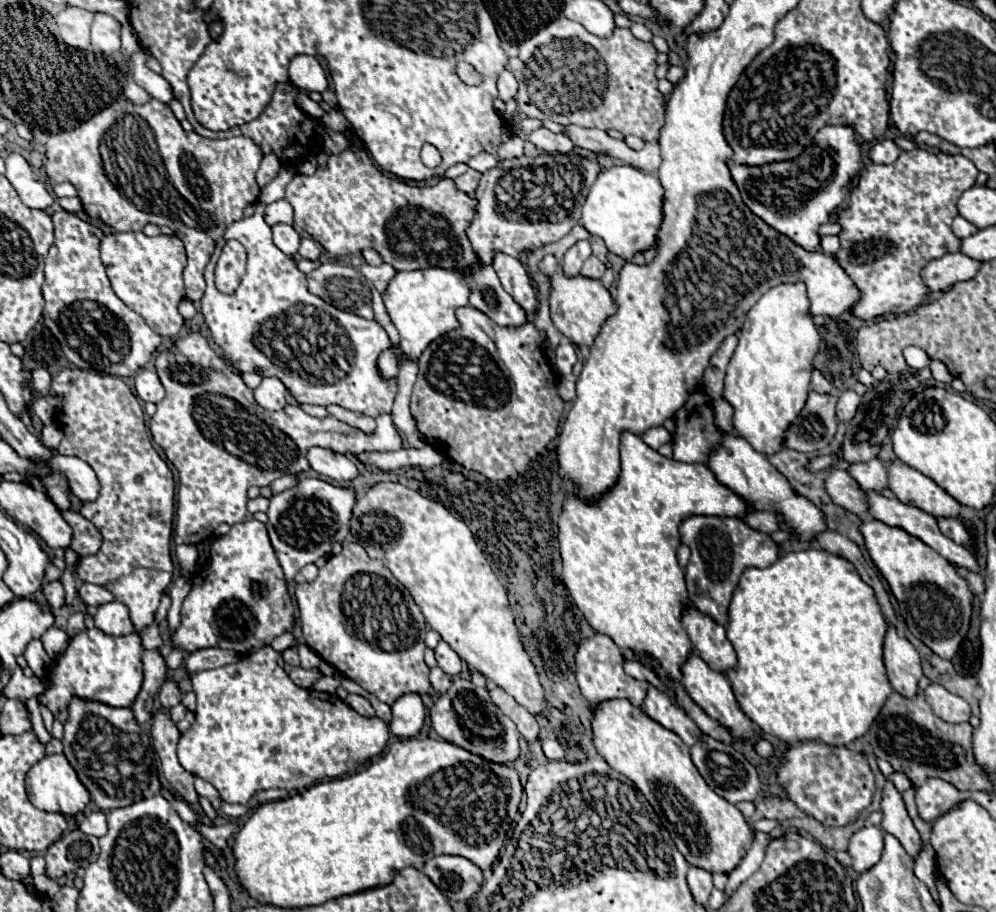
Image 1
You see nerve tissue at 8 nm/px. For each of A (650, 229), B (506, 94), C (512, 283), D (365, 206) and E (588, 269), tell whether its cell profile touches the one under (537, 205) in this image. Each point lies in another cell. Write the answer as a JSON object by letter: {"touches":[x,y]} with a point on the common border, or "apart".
{"A":{"touches":[585,197]},"B":"apart","C":{"touches":[505,253]},"D":{"touches":[469,238]},"E":"apart"}

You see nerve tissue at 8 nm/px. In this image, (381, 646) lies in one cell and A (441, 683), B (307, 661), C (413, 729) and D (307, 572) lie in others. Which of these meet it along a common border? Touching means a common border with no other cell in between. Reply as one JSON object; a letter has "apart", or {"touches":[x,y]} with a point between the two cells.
{"A":{"touches":[429,680]},"B":{"touches":[314,651]},"C":{"touches":[407,693]},"D":{"touches":[308,581]}}

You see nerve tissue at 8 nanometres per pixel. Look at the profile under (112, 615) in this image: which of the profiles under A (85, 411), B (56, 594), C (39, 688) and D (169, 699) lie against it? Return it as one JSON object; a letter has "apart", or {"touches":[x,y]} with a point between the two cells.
{"A":{"touches":[128,612]},"B":"apart","C":"apart","D":"apart"}

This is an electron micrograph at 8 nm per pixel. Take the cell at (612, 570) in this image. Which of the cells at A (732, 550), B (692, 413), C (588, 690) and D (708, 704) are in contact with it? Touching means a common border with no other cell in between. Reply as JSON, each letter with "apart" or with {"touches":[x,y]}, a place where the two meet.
{"A":{"touches":[703,515]},"B":{"touches":[687,462]},"C":{"touches":[613,641]},"D":{"touches":[683,663]}}

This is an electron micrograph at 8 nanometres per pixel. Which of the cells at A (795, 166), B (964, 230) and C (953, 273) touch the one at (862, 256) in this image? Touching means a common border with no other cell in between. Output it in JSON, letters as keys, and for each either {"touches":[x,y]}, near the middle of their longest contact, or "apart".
{"A":{"touches":[849,192]},"B":{"touches":[951,228]},"C":{"touches":[926,265]}}

